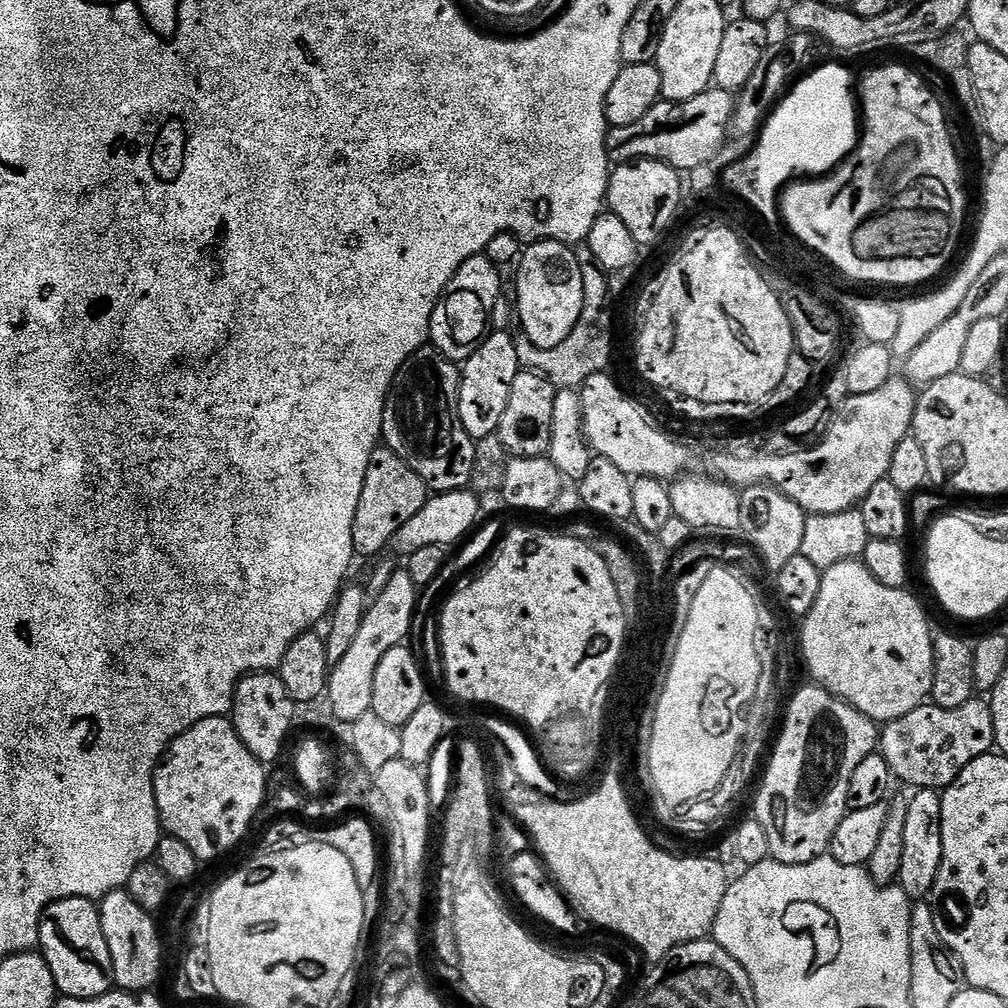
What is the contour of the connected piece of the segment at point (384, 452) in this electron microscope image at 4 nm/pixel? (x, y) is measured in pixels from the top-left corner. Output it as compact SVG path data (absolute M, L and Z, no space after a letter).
M377 446L374 454L370 454L370 466L366 466L362 498L358 498L358 514L354 514L353 553L357 557L379 557L402 530L402 526L422 510L429 497L428 485L408 463L398 458L398 454L391 452L388 447Z

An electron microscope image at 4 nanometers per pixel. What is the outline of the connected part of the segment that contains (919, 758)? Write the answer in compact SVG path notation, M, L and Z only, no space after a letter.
M974 698L966 702L966 706L958 706L958 710L942 710L937 704L925 702L902 718L887 721L878 736L878 752L886 758L893 777L899 783L901 780L902 783L909 784L909 789L912 790L922 788L943 790L952 785L954 778L958 778L958 774L962 774L962 770L966 770L966 766L970 766L974 758L989 755L996 742L994 714L991 703L987 699L980 699L984 698Z

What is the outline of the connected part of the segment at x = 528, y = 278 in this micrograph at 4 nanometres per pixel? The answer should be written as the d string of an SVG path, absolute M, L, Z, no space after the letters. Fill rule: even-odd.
M537 240L523 249L516 270L514 310L521 316L524 334L534 346L554 349L566 342L582 314L582 270L576 252L567 244L559 244L557 240Z

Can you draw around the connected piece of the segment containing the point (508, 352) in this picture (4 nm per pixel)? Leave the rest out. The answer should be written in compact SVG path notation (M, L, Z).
M493 331L485 336L475 354L463 361L458 410L462 426L472 435L473 440L486 438L499 429L506 402L510 398L510 386L514 386L514 378L521 371L515 343L509 331Z

